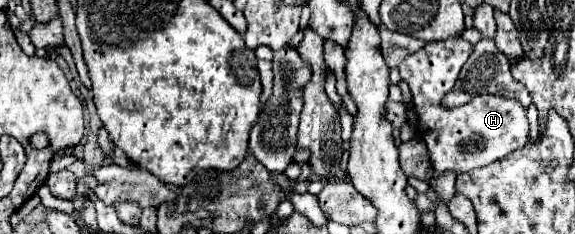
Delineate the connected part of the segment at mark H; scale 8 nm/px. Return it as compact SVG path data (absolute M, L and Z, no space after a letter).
M448 37L444 41L432 41L420 51L410 53L398 67L414 97L418 113L418 133L428 147L432 167L440 173L466 173L476 167L490 165L492 161L502 159L514 149L520 149L528 143L526 109L516 99L508 99L502 95L484 95L456 109L444 109L440 105L442 97L446 95L446 91L452 89L472 51L472 43L468 43L466 39Z

